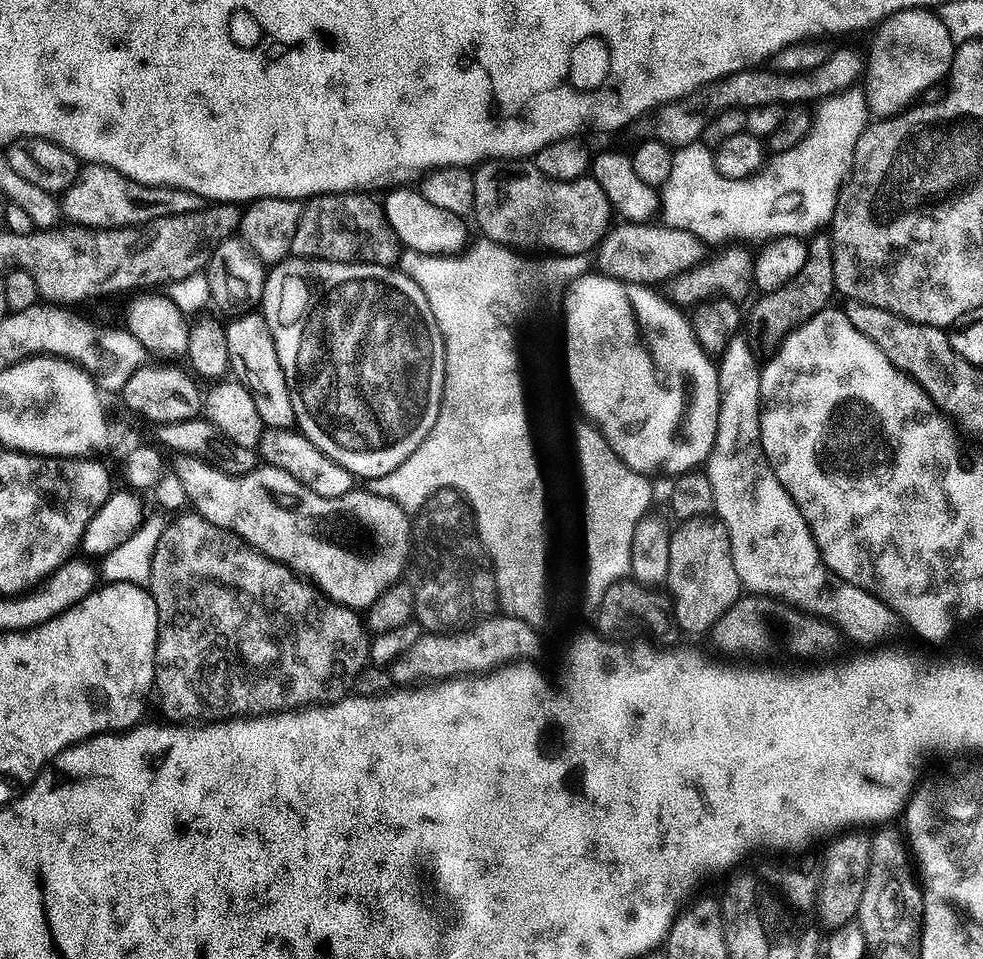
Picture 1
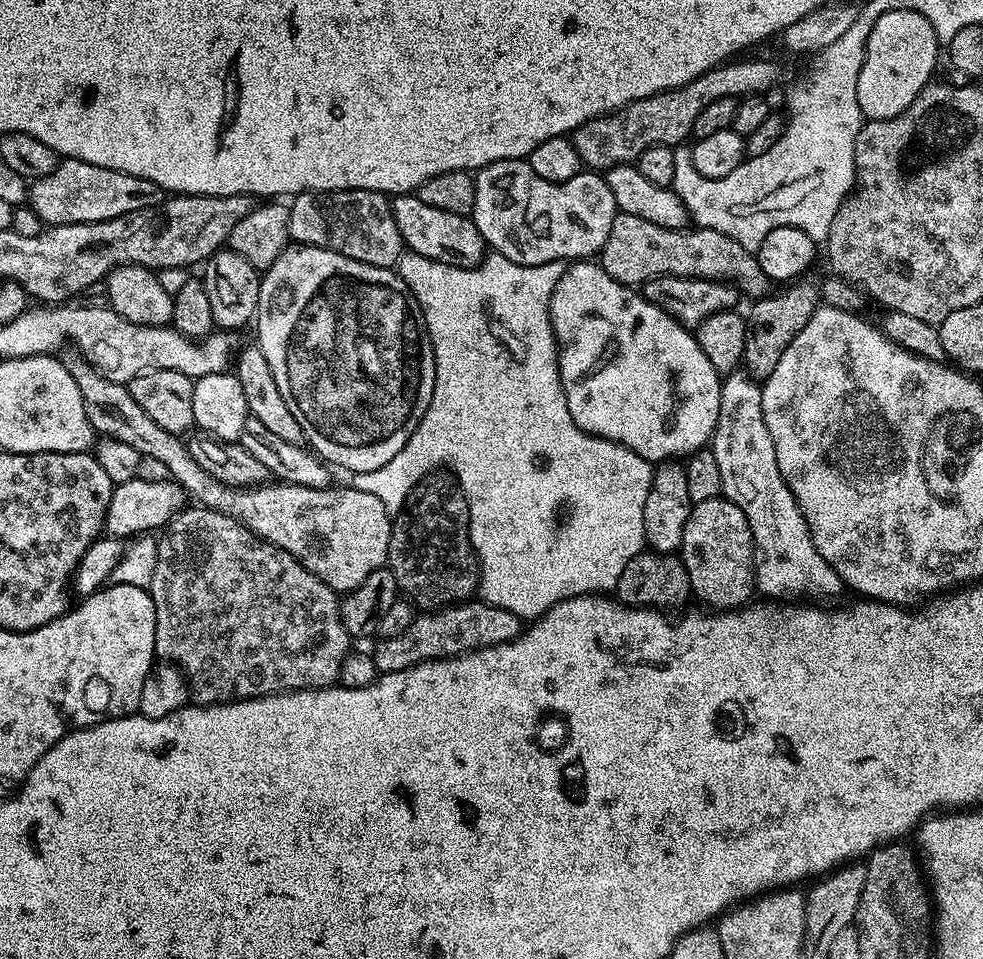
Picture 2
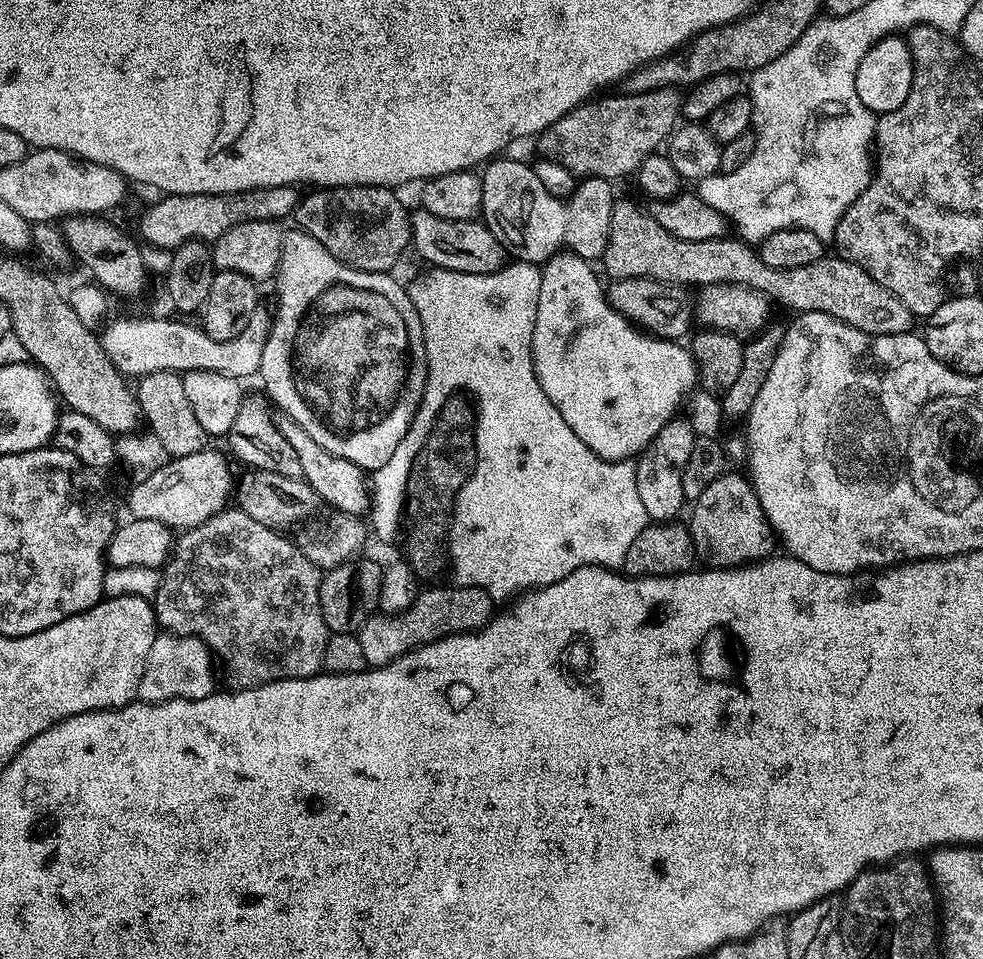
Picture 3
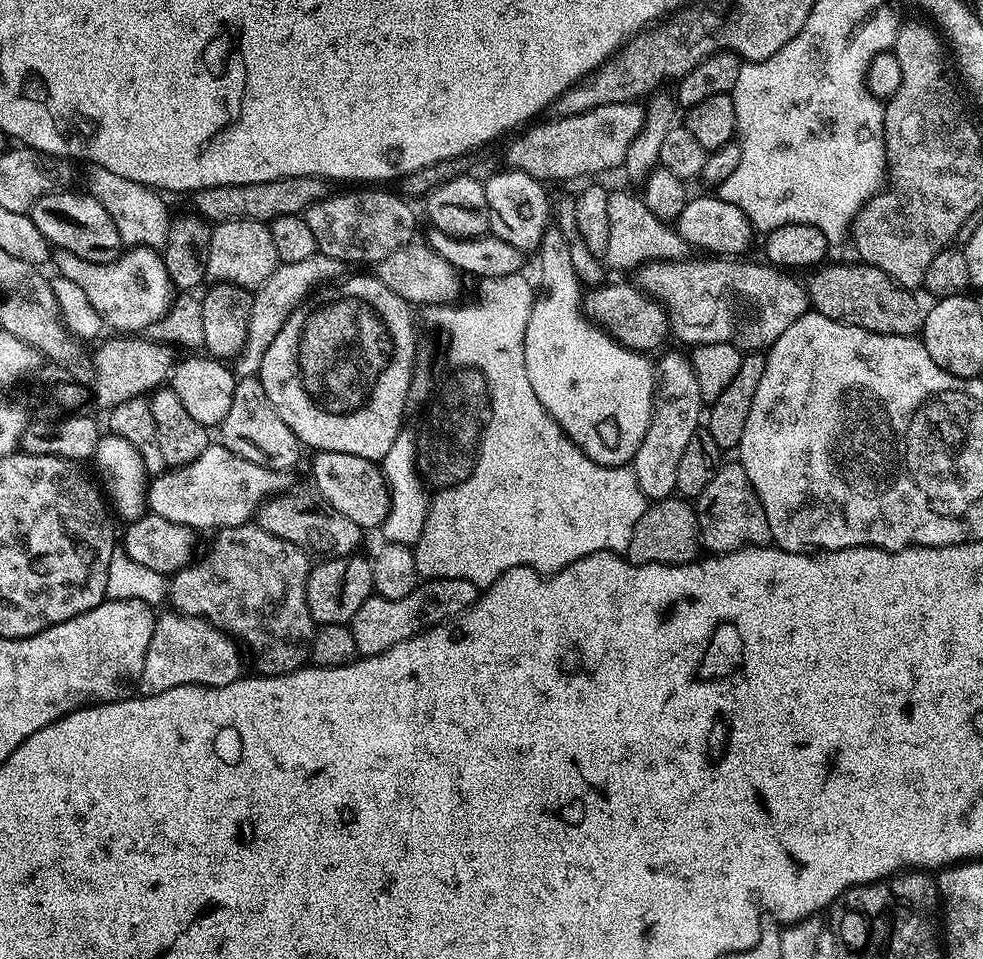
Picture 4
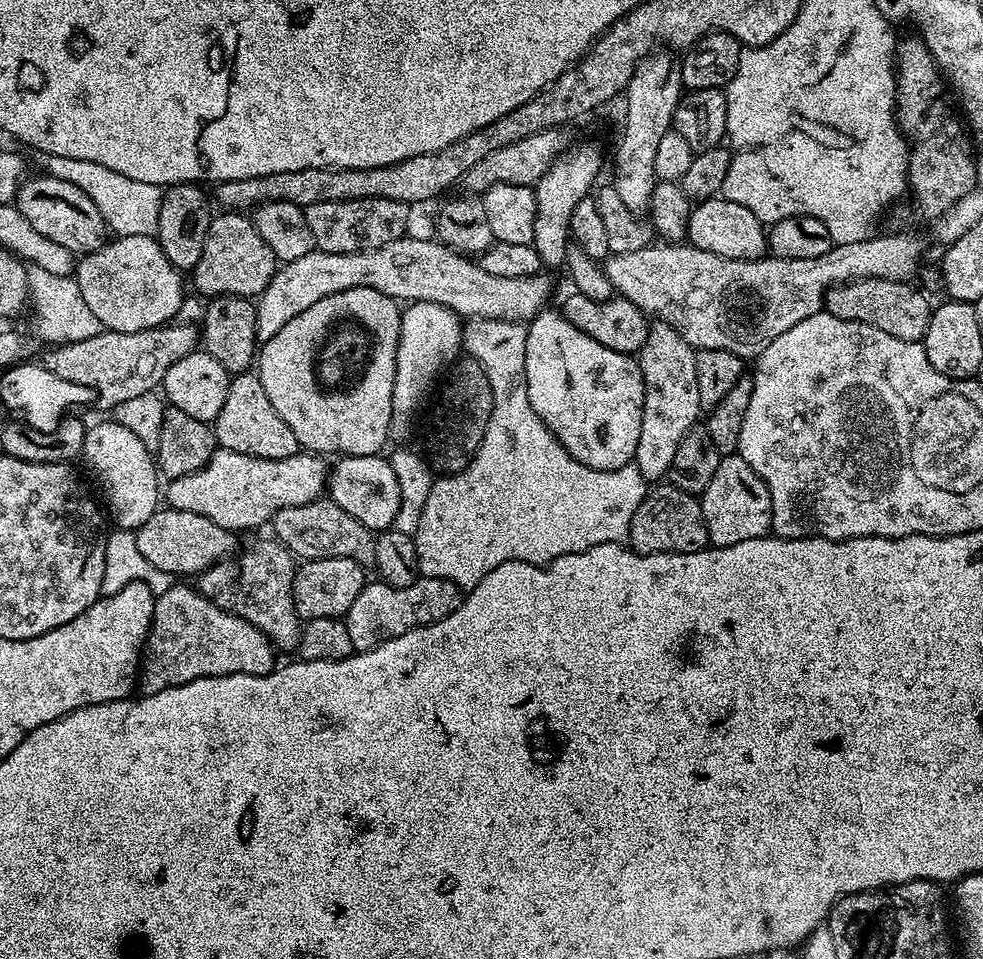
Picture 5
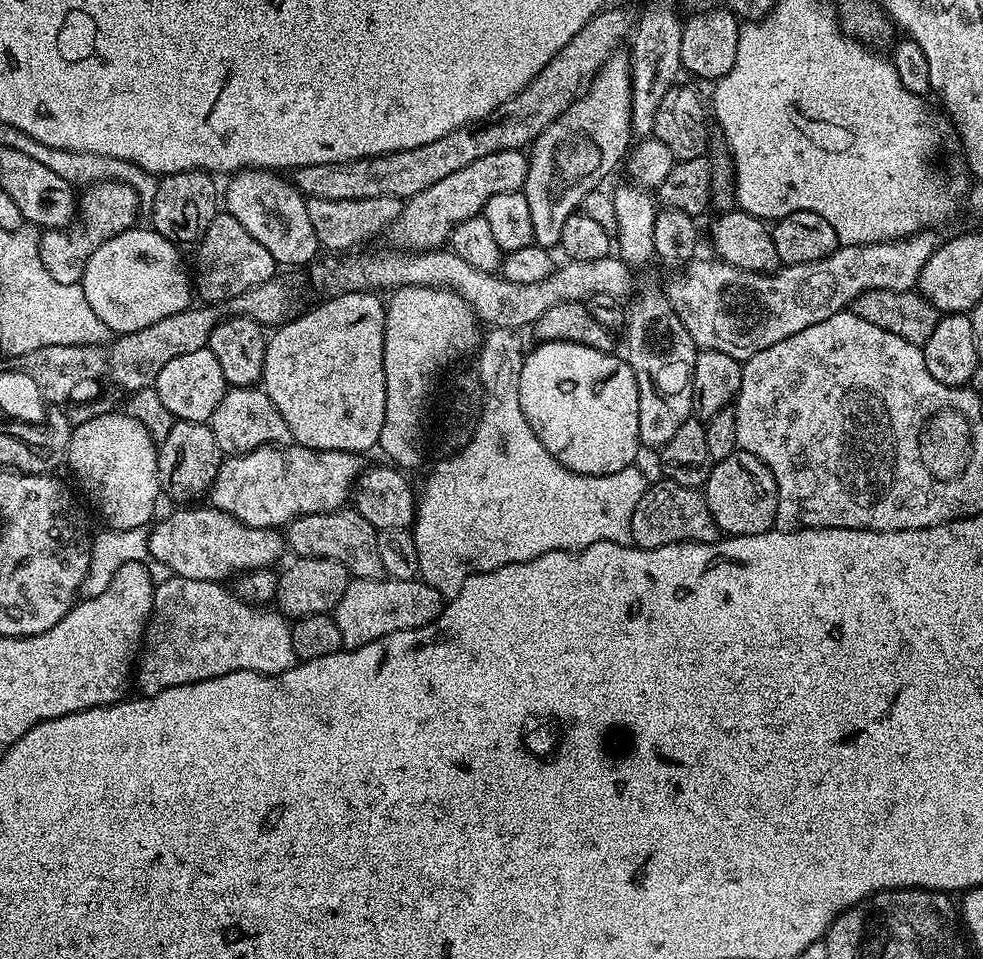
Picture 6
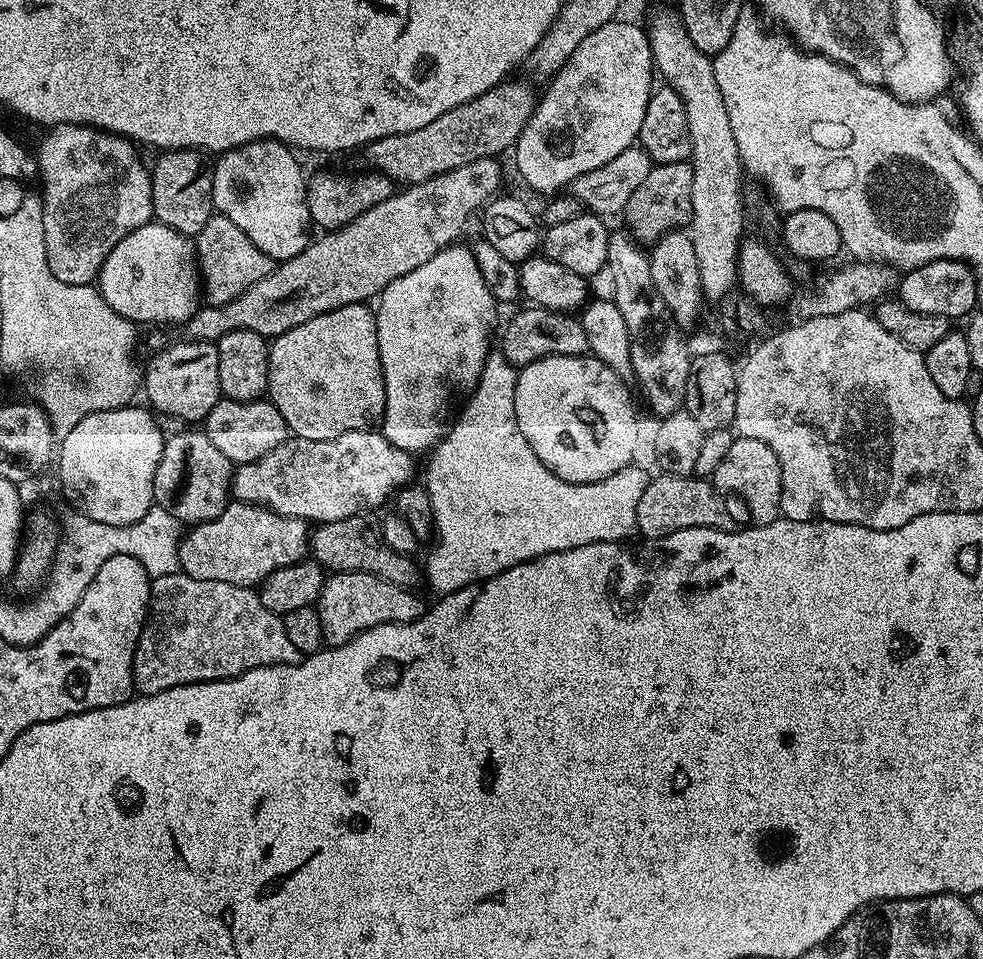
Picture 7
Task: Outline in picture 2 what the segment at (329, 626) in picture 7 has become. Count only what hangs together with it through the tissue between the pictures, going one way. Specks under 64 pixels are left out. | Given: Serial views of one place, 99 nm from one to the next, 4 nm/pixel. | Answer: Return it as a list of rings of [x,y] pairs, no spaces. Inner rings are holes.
[[[469,598],[417,615],[406,630],[396,637],[381,639],[380,645],[376,649],[372,648],[370,653],[376,663],[377,673],[397,672],[427,660],[461,656],[464,652],[474,652],[478,648],[504,644],[519,636],[521,631],[521,617],[510,614],[510,610],[502,610],[502,606],[488,604],[479,598]]]

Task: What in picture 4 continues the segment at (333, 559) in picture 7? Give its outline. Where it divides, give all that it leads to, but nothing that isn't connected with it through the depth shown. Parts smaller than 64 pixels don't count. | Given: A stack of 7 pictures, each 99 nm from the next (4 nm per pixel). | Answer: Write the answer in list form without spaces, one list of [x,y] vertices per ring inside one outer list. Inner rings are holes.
[[[285,490],[268,497],[256,509],[254,523],[262,530],[298,546],[303,552],[315,554],[320,558],[333,556],[351,556],[360,544],[362,530],[346,514],[338,514],[334,506],[330,506],[315,491],[292,492]]]

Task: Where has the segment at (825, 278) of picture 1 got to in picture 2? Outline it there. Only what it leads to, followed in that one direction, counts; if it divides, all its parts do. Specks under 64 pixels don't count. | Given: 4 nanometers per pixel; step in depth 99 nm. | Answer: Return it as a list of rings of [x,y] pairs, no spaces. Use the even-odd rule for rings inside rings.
[[[804,282],[789,283],[782,292],[773,291],[771,294],[757,299],[756,304],[749,312],[746,312],[746,346],[744,347],[744,359],[742,368],[751,380],[763,382],[774,374],[782,354],[786,354],[786,346],[794,342],[794,338],[810,322],[818,305],[821,303],[815,288]]]

